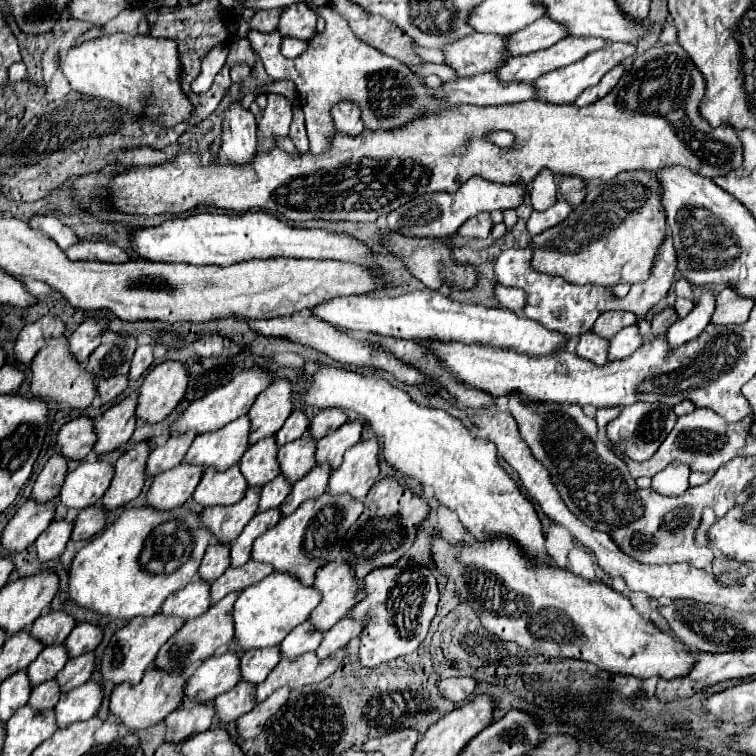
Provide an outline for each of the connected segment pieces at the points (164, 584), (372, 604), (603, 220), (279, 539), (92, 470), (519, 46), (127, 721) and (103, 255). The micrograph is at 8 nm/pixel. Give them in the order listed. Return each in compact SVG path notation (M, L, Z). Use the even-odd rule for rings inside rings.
M184 507L172 511L126 509L104 533L92 537L76 553L68 571L68 595L78 607L110 619L156 615L168 595L196 577L210 539L212 535L202 529L196 511Z
M400 563L380 567L364 577L366 597L356 603L350 617L364 623L360 633L360 663L364 667L378 667L380 663L410 655L424 641L430 621L436 615L438 587L436 577L420 563Z
M628 171L616 175L606 183L592 187L584 201L572 211L568 219L550 227L548 231L532 237L536 247L532 267L548 275L560 275L576 285L602 285L614 287L618 283L638 283L648 279L652 263L660 253L660 243L666 239L666 213L660 203L660 183L652 171Z
M324 493L318 499L310 499L302 503L296 513L280 519L270 531L260 535L252 545L252 559L258 563L268 563L276 571L294 575L300 583L312 585L314 575L320 567L334 561L342 549L342 539L350 525L358 519L364 509L362 501L354 501L348 495L332 497Z
M90 459L82 461L78 469L66 475L62 489L60 489L60 503L68 509L82 509L96 505L104 491L110 485L110 479L114 475L112 465L108 465L102 459Z
M542 17L536 23L528 25L526 29L510 35L508 55L516 57L516 55L526 55L526 53L532 53L532 51L546 49L546 47L554 45L556 41L564 39L566 35L568 33L564 31L562 23L552 23L552 19Z
M148 669L138 685L118 685L110 695L110 713L118 717L130 731L148 729L160 723L168 713L172 713L182 701L184 677L180 673L164 673L160 669Z
M80 241L74 247L70 247L66 251L68 259L72 261L106 261L106 263L124 263L130 259L130 255L116 247L116 245L108 245L108 243L92 243L92 241Z

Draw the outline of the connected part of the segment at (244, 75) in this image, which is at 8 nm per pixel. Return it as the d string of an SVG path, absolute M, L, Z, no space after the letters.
M242 63L230 68L231 80L236 81L236 83L242 83L242 81L246 81L250 73L251 69L250 67L246 67L246 63Z

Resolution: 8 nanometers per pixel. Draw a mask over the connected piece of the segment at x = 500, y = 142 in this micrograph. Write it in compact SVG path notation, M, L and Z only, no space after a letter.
M492 131L492 135L488 135L490 143L496 143L498 147L512 147L514 137L510 135L510 131Z

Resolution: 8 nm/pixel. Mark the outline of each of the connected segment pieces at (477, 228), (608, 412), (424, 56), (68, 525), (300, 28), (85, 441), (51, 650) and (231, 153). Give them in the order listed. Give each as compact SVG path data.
M480 213L480 215L474 215L474 219L470 219L468 223L464 223L460 229L458 229L458 235L460 237L474 237L474 239L486 239L490 235L490 229L492 229L492 219L490 219L490 213Z
M602 407L596 411L596 425L598 425L598 431L604 431L606 425L614 419L614 415L620 413L618 407Z
M417 44L414 45L414 50L420 58L428 63L434 64L443 64L444 63L444 56L441 50L438 49L424 49L423 47L418 46Z
M68 519L52 521L48 525L48 529L36 539L38 561L44 563L44 561L52 561L52 559L60 557L66 549L70 533L72 533L72 521L68 521Z
M294 3L288 5L288 19L282 19L278 31L284 37L312 39L316 35L316 21L318 13L314 9L310 9L306 3Z
M78 417L68 421L56 437L56 445L60 447L60 455L64 455L66 461L82 461L96 441L94 435L94 423L88 417Z
M56 645L56 647L44 647L40 651L40 655L28 665L26 673L30 679L30 685L36 687L44 681L50 681L56 677L56 673L66 665L68 655L64 645Z
M234 103L224 115L220 153L226 157L226 163L242 167L252 161L256 151L256 117L248 109Z

